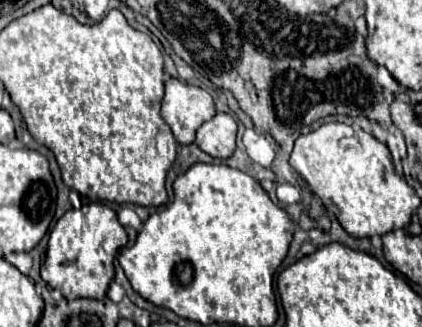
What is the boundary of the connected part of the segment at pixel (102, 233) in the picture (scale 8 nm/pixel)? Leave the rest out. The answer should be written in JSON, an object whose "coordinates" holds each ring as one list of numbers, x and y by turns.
{"coordinates":[[88,203,80,209,66,211,54,225,48,249,46,249,46,273,42,279,52,287,60,289,66,299,104,299,110,281,114,279,114,257,120,247,128,243,124,227,118,223,116,213,102,203]]}

